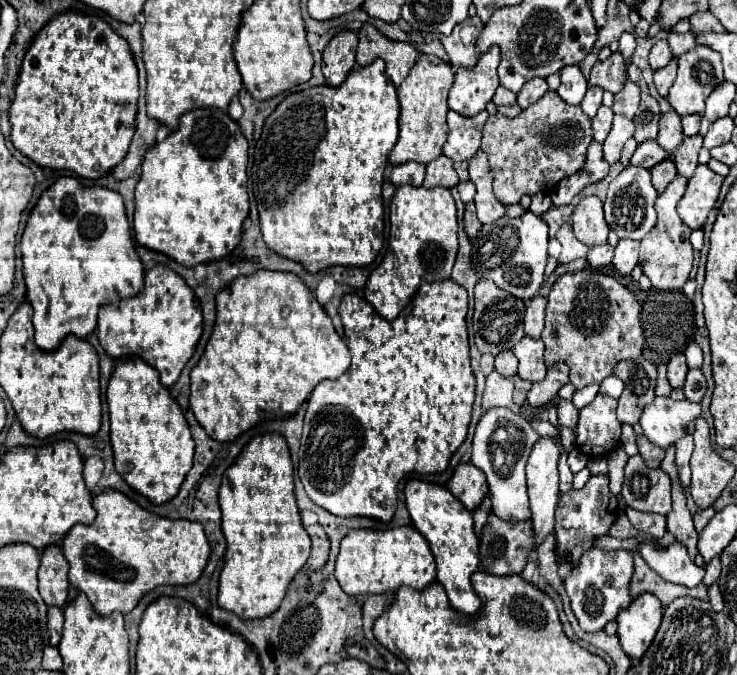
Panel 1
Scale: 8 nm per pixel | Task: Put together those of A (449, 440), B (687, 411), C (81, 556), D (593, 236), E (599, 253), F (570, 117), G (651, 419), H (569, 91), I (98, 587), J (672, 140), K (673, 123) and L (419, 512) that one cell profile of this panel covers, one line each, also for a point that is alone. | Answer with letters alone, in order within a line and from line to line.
A
B G
C I
D
E
F
H
J K
L

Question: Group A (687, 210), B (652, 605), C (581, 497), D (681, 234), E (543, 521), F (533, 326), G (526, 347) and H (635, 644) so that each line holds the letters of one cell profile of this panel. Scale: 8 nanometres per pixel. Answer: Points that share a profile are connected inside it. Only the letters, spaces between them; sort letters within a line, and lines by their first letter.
A
B H
C
D
E
F
G

